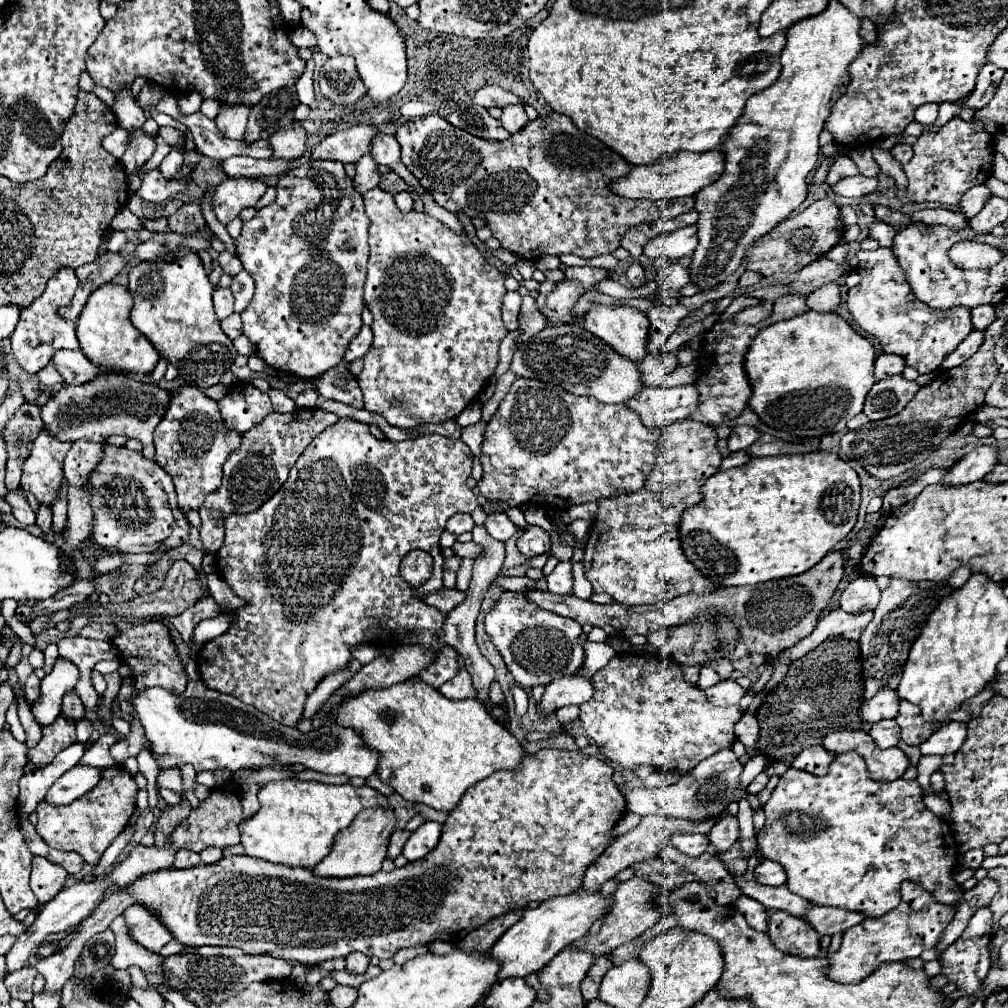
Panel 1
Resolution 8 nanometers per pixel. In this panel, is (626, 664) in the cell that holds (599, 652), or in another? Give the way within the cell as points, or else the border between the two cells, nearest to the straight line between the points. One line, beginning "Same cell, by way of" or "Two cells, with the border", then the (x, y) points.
Two cells, with the border (592, 679), (597, 671), (606, 667), (610, 660), (618, 654)

